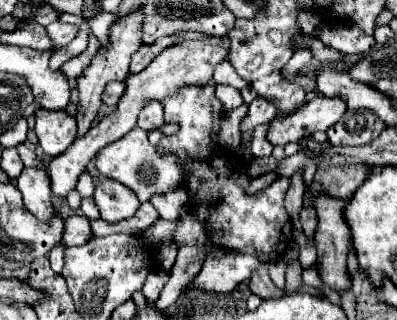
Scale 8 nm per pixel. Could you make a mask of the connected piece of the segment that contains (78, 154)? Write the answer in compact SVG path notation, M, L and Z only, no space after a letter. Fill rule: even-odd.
M186 40L186 42L178 44L178 46L168 46L166 50L162 50L142 72L138 72L138 74L128 72L128 78L124 80L126 82L126 92L122 94L116 110L110 112L108 116L104 116L82 138L78 138L64 154L56 156L48 164L46 172L48 172L50 182L52 182L52 192L56 196L64 198L70 190L74 190L80 174L86 170L86 164L106 144L112 144L118 138L122 138L124 134L128 134L136 126L136 118L138 118L142 106L146 106L152 98L156 98L156 100L162 102L168 94L174 94L182 86L188 86L188 84L204 86L204 84L208 84L212 80L212 72L216 68L216 64L220 64L226 58L226 54L228 54L228 50L222 48L222 46L208 46L202 40Z

